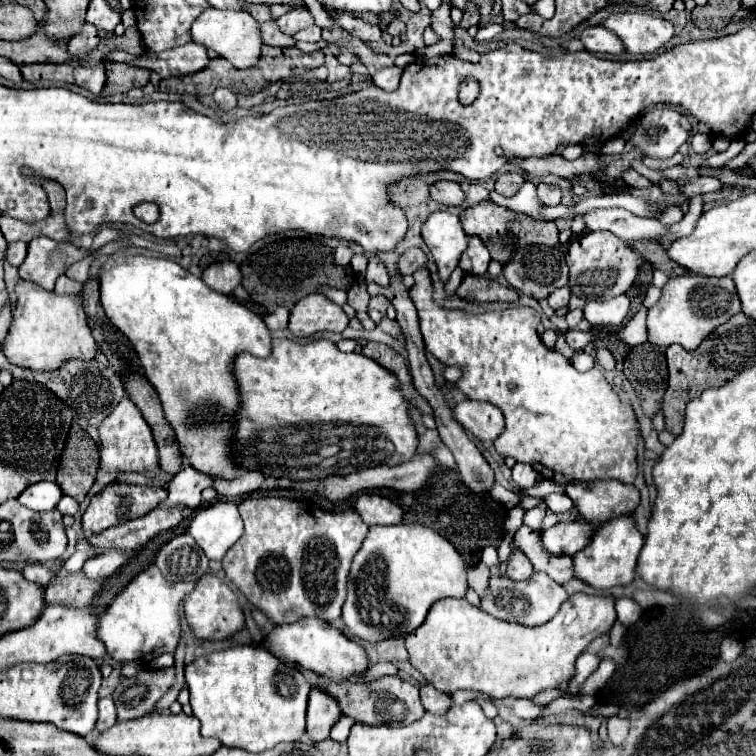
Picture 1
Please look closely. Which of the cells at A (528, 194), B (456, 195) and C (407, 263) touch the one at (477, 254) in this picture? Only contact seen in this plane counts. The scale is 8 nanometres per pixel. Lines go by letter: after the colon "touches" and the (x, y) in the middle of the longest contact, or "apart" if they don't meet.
A: apart
B: apart
C: apart

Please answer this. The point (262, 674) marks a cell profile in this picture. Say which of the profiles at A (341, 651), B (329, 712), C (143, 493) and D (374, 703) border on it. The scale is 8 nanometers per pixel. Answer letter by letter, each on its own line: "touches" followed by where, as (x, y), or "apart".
A: touches (270, 652)
B: touches (306, 713)
C: apart
D: touches (305, 678)

